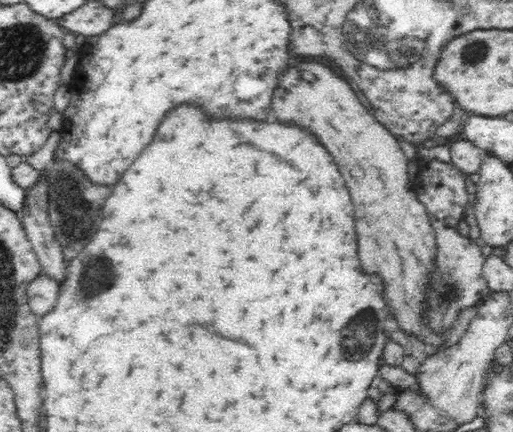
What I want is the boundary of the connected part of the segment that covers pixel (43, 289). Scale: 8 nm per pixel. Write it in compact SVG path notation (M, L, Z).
M40 274L32 280L27 288L27 302L30 309L42 317L51 312L54 304L58 300L60 284L54 278L45 274Z

